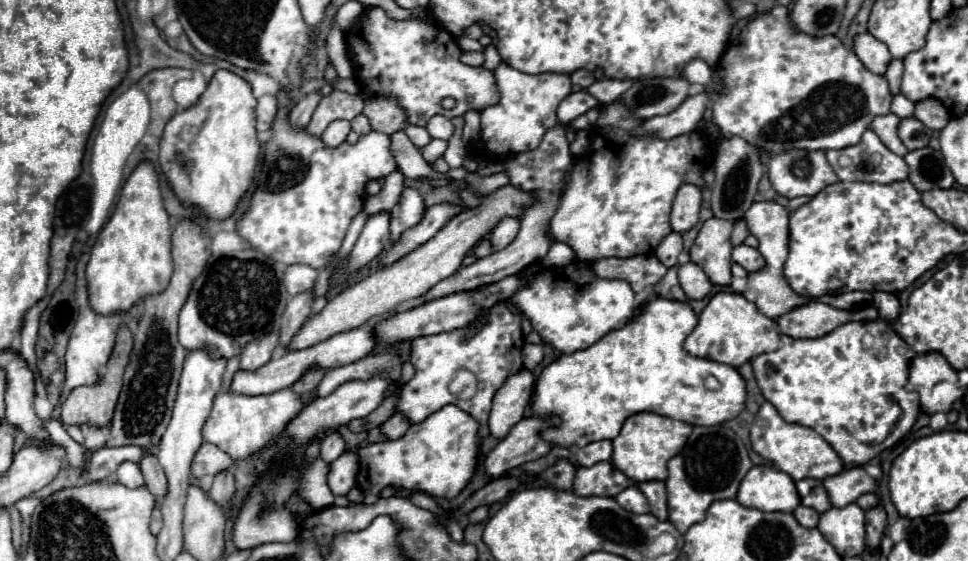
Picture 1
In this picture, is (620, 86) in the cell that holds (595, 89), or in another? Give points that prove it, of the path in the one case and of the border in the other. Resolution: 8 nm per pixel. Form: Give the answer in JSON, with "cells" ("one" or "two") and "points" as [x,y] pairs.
{"cells":"one","points":[[609,95]]}

